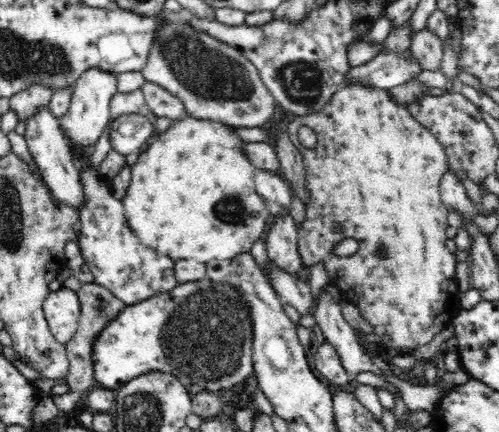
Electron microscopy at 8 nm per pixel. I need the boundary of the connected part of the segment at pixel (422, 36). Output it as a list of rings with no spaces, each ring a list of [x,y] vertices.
[[[429,29],[420,30],[412,36],[409,51],[419,63],[421,71],[441,71],[443,44]]]

